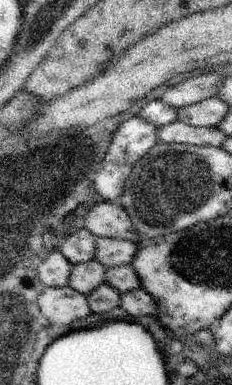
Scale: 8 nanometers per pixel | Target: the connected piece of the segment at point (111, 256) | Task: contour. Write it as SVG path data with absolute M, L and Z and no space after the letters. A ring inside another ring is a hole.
M100 237L95 245L95 260L106 268L131 264L138 246L139 243L125 239Z

